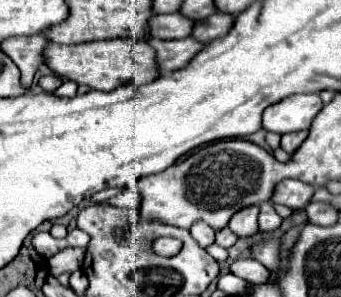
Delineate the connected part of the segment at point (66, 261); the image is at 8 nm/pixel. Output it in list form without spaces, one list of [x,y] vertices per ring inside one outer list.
[[[65,248],[49,258],[49,270],[53,276],[59,276],[63,272],[71,274],[77,270],[77,264],[83,262],[83,256],[85,248]]]

